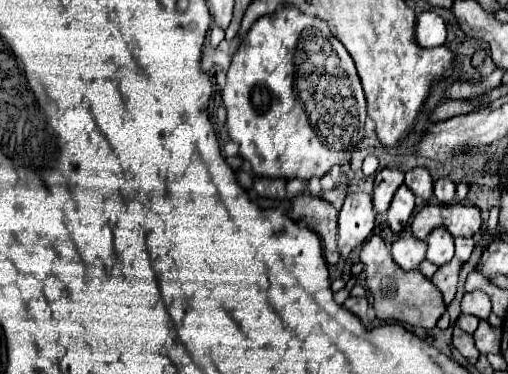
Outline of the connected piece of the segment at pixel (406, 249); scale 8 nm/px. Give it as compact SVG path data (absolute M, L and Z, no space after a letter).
M403 236L391 246L393 260L405 270L415 270L425 260L425 252L427 244L415 236Z

